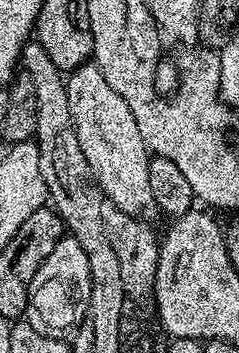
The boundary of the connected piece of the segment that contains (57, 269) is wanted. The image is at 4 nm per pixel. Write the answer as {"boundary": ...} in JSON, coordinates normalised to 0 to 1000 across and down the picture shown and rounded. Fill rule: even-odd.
{"boundary":[[[264,666],[134,788],[126,844],[109,864],[117,912],[167,946],[272,955],[272,941],[322,932],[351,901],[381,822],[385,776],[368,776],[368,728],[351,722],[351,705],[310,669]]]}

